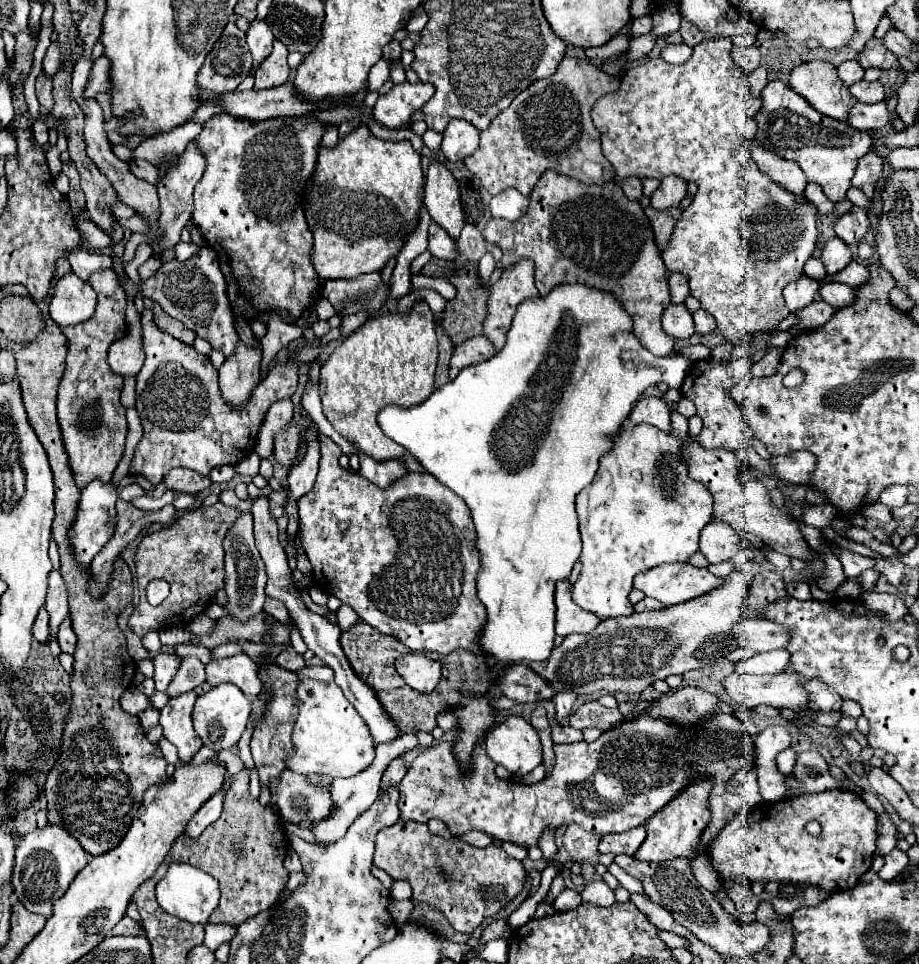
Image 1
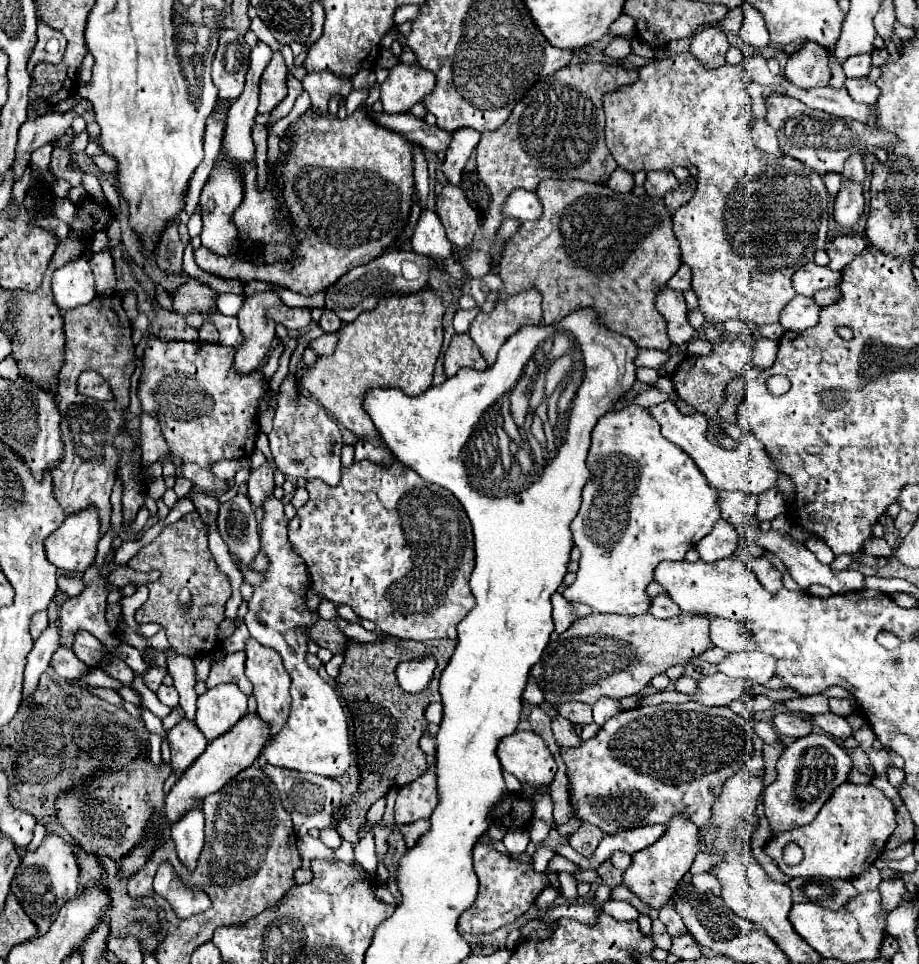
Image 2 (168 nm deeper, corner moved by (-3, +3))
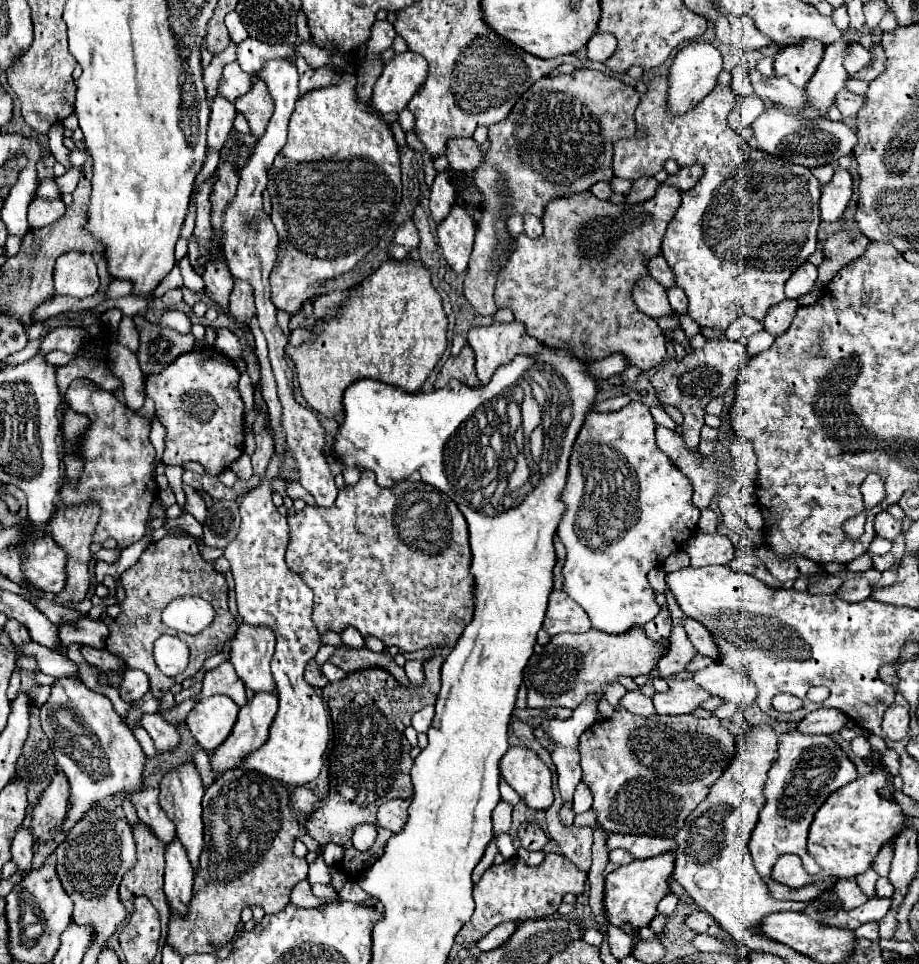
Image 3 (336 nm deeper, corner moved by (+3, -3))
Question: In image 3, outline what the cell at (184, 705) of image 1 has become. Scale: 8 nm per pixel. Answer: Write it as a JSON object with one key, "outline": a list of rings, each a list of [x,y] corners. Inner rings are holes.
{"outline":[[[186,763],[178,769],[170,769],[166,771],[164,779],[162,779],[162,785],[160,785],[160,807],[164,809],[164,813],[168,815],[168,819],[176,825],[176,831],[178,831],[178,839],[182,841],[184,849],[186,849],[186,855],[192,863],[192,869],[194,869],[194,875],[198,873],[198,857],[204,849],[204,835],[202,835],[202,807],[200,807],[200,801],[202,801],[202,795],[204,795],[204,785],[202,785],[202,779],[194,767],[194,763]]]}

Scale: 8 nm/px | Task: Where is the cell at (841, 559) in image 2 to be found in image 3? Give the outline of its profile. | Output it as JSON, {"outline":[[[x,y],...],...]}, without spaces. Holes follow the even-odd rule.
{"outline":[[[868,553],[856,557],[854,561],[848,563],[848,571],[854,571],[854,573],[862,573],[862,571],[868,571],[872,569],[872,557]]]}

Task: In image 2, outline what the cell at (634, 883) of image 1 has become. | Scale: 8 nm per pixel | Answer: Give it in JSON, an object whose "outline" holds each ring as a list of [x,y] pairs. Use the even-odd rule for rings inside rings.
{"outline":[[[670,903],[660,909],[660,917],[658,917],[658,919],[668,927],[668,933],[670,933],[672,937],[678,935],[678,933],[682,933],[682,931],[686,931],[686,927],[684,927],[680,915],[674,911],[674,907],[672,907]]]}

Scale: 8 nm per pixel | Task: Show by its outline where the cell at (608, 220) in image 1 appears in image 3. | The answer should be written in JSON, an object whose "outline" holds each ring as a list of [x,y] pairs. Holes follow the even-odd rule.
{"outline":[[[666,183],[658,187],[652,199],[638,205],[614,205],[610,201],[600,201],[594,199],[590,191],[554,199],[548,203],[542,219],[544,233],[538,239],[530,239],[524,233],[516,237],[516,249],[498,273],[494,293],[496,305],[512,309],[516,319],[524,323],[528,335],[536,337],[542,345],[550,349],[568,349],[570,355],[584,363],[620,353],[626,357],[628,367],[638,367],[642,371],[654,369],[666,355],[666,339],[656,321],[638,311],[630,291],[640,277],[648,275],[646,259],[660,253],[660,241],[680,207],[680,201],[682,193],[678,187]]]}

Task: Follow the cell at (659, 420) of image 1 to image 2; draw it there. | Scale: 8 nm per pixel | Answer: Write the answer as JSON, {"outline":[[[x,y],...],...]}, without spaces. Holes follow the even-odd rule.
{"outline":[[[672,401],[652,405],[652,407],[648,407],[648,411],[660,423],[662,435],[668,441],[672,441],[674,445],[678,445],[680,449],[684,449],[694,459],[694,463],[698,465],[698,469],[704,473],[704,477],[708,479],[708,483],[714,489],[720,489],[720,491],[722,489],[724,491],[740,489],[750,495],[760,495],[762,491],[776,487],[780,475],[784,475],[780,471],[780,467],[776,465],[776,461],[768,455],[764,445],[760,445],[760,441],[754,437],[752,431],[746,431],[744,437],[740,438],[738,449],[728,451],[728,449],[722,449],[706,439],[706,435],[704,435],[706,433],[706,417],[704,415],[700,415],[700,413],[682,415]]]}

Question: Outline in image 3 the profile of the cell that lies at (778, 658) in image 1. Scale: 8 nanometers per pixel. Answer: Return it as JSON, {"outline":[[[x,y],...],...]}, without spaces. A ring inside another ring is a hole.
{"outline":[[[714,661],[710,667],[694,673],[692,677],[704,691],[714,697],[720,697],[724,703],[736,703],[738,707],[752,705],[756,699],[756,687],[738,671],[730,671],[730,667],[722,667],[722,663]]]}

